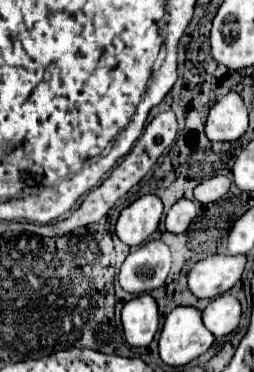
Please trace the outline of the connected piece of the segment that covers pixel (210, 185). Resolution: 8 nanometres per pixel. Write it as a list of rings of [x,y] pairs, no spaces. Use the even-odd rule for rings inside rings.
[[[225,176],[209,178],[209,180],[201,182],[201,184],[195,188],[195,200],[199,200],[201,204],[215,202],[215,200],[219,200],[221,196],[227,194],[229,186],[231,186],[231,182],[229,182],[229,178],[225,178]]]

